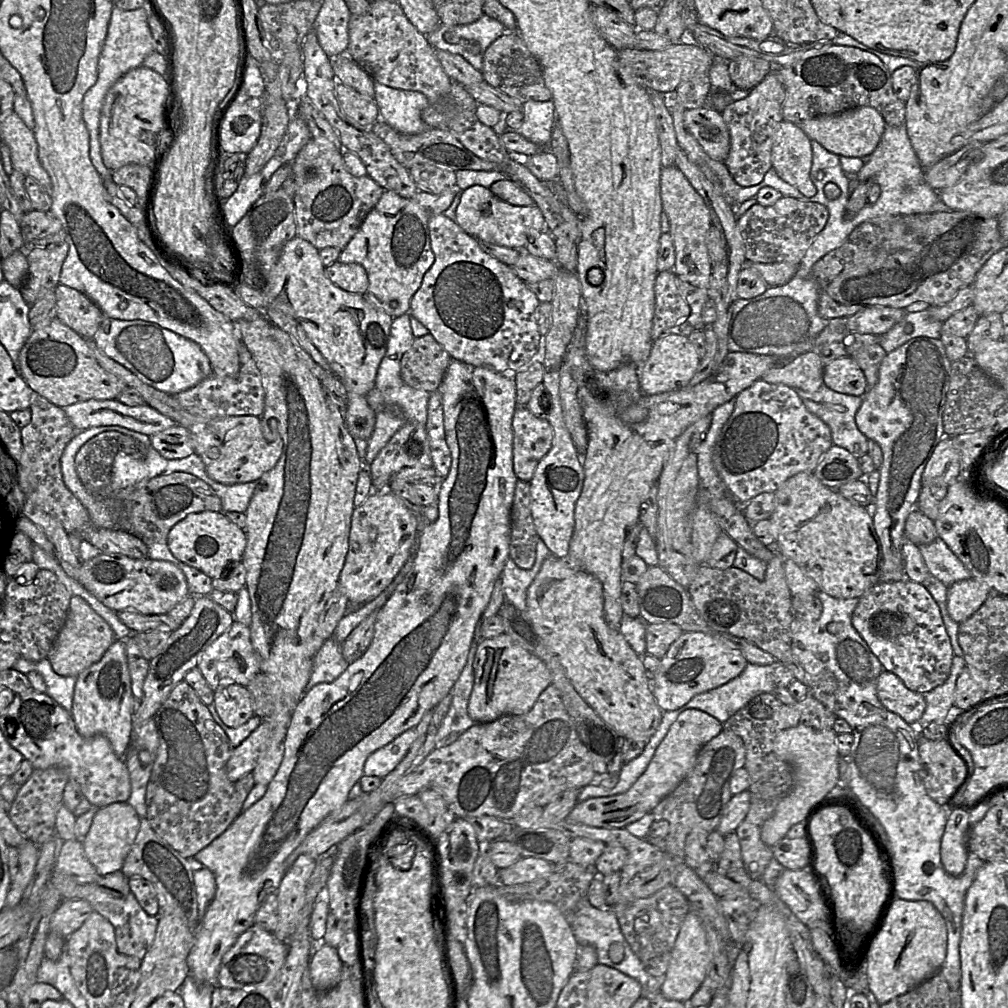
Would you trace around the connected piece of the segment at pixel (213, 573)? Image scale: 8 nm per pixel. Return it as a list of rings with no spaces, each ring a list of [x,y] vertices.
[[[205,511],[188,514],[176,523],[168,533],[166,544],[179,561],[216,579],[228,574],[232,563],[242,560],[247,536],[224,512]]]

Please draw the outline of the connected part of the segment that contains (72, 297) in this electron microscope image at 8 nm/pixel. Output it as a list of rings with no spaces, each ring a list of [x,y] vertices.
[[[69,286],[55,288],[56,318],[84,339],[92,339],[102,319],[101,309],[85,294]]]

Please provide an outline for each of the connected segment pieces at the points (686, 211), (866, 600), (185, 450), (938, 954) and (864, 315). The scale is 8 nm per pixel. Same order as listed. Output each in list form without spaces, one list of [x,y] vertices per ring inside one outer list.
[[[677,166],[662,168],[660,189],[663,211],[668,217],[669,234],[675,247],[676,260],[672,271],[691,285],[708,289],[712,271],[712,262],[706,244],[708,232],[712,227],[709,209]]]
[[[910,579],[878,582],[860,597],[852,624],[879,659],[883,670],[897,675],[908,689],[926,694],[948,679],[953,648],[940,608],[922,584]]]
[[[174,425],[151,436],[154,449],[166,459],[182,459],[195,453],[190,431]]]
[[[896,898],[862,967],[868,988],[879,1004],[910,990],[940,971],[947,955],[946,923],[934,905],[924,900]]]
[[[873,306],[846,318],[848,331],[881,336],[900,322],[905,314],[901,308]]]

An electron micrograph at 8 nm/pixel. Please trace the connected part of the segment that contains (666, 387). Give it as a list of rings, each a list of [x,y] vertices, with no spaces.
[[[663,335],[652,343],[650,355],[640,368],[639,379],[642,393],[655,395],[687,387],[697,371],[700,360],[694,346],[686,336]]]

